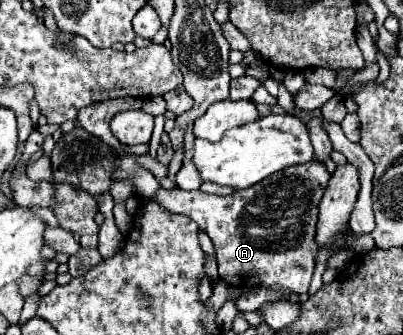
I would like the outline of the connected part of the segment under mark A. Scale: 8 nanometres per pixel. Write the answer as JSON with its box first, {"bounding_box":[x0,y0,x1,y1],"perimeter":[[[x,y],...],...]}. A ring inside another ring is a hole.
{"bounding_box":[158,160,330,294],"perimeter":[[[312,160],[310,164],[298,164],[294,168],[284,168],[282,172],[276,172],[274,176],[268,176],[264,182],[258,182],[246,190],[234,190],[230,196],[216,196],[206,194],[202,190],[184,192],[180,188],[174,190],[158,190],[158,202],[166,206],[174,214],[190,216],[200,230],[204,230],[216,248],[218,258],[218,272],[220,280],[230,286],[280,286],[284,290],[304,294],[308,292],[310,278],[314,274],[316,266],[316,254],[320,246],[316,244],[316,220],[318,220],[318,202],[328,186],[330,174],[324,168],[324,164],[316,164]]]}

